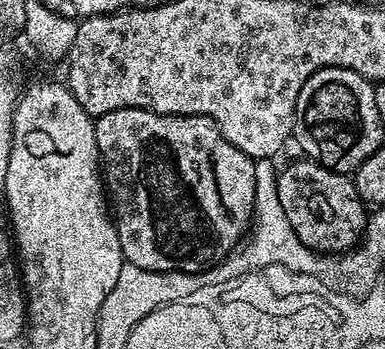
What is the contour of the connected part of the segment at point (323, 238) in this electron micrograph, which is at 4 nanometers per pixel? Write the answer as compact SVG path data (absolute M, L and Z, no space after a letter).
M302 160L292 166L282 167L276 180L277 200L281 202L282 211L292 225L301 244L321 254L342 254L359 245L366 228L368 207L359 199L354 181L348 175L339 174L319 165L314 160Z

